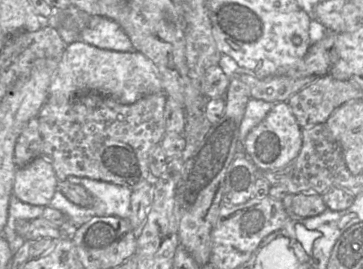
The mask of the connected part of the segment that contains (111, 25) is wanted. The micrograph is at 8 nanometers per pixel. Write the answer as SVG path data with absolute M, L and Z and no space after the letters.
M91 16L88 25L80 31L78 40L106 50L135 51L128 35L120 25L102 16Z

